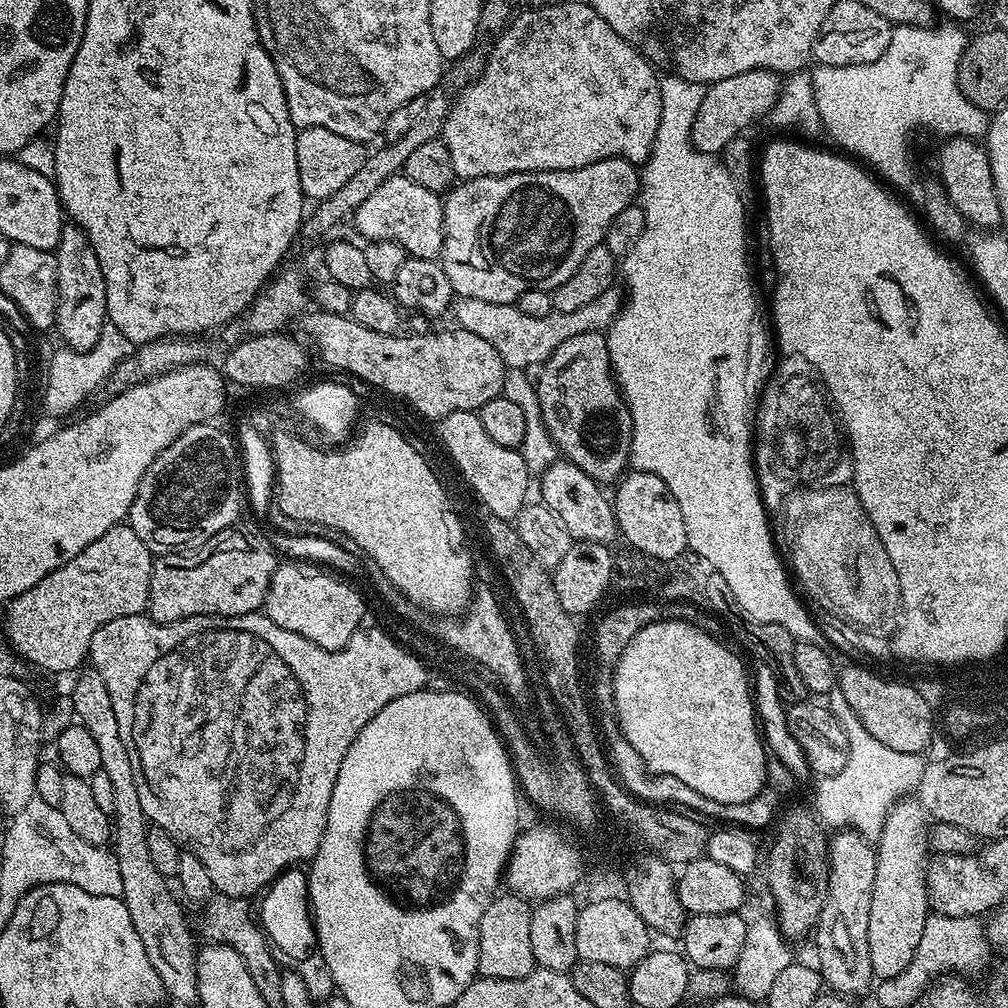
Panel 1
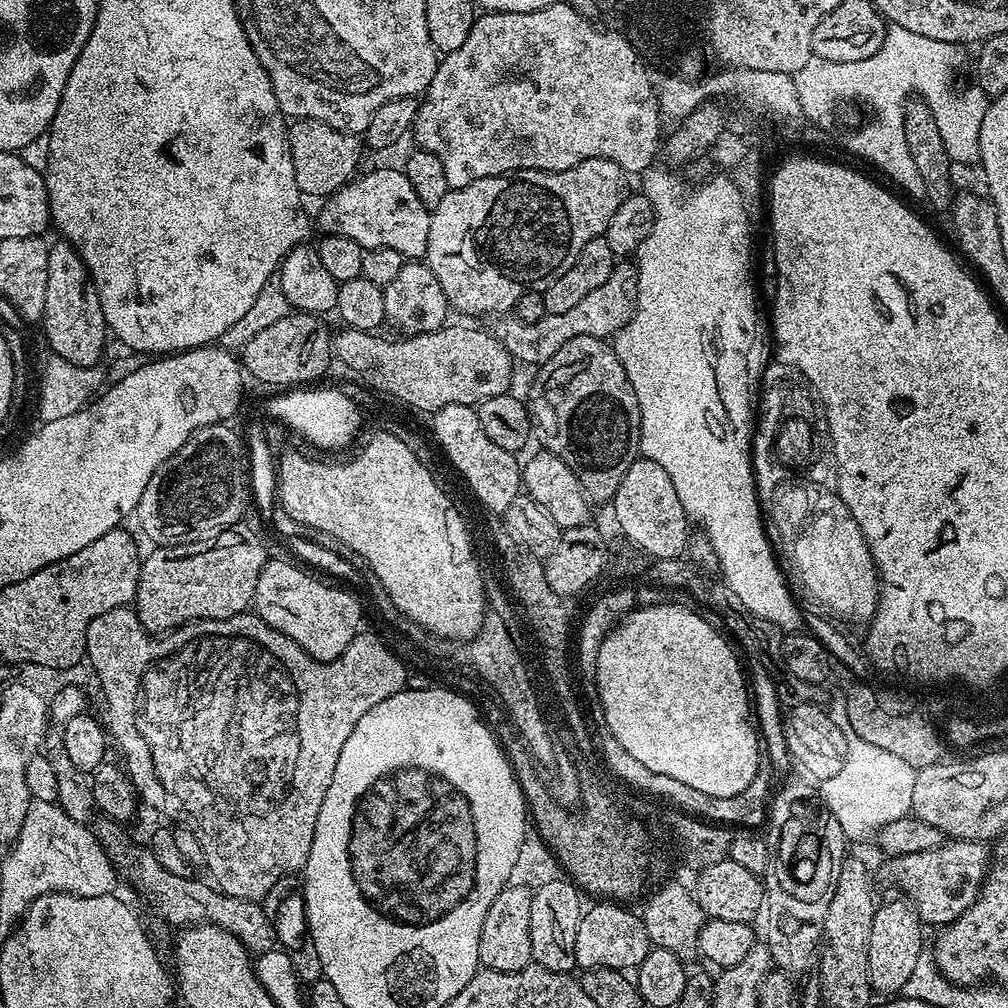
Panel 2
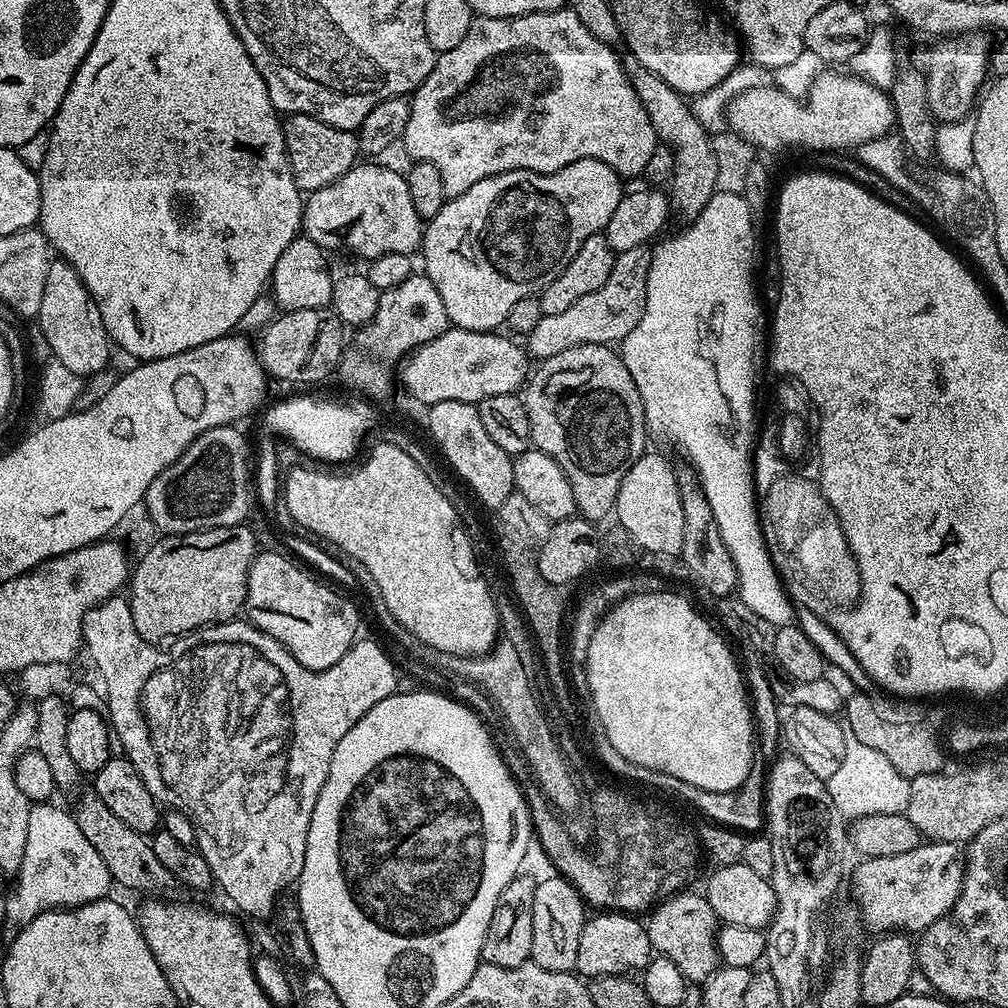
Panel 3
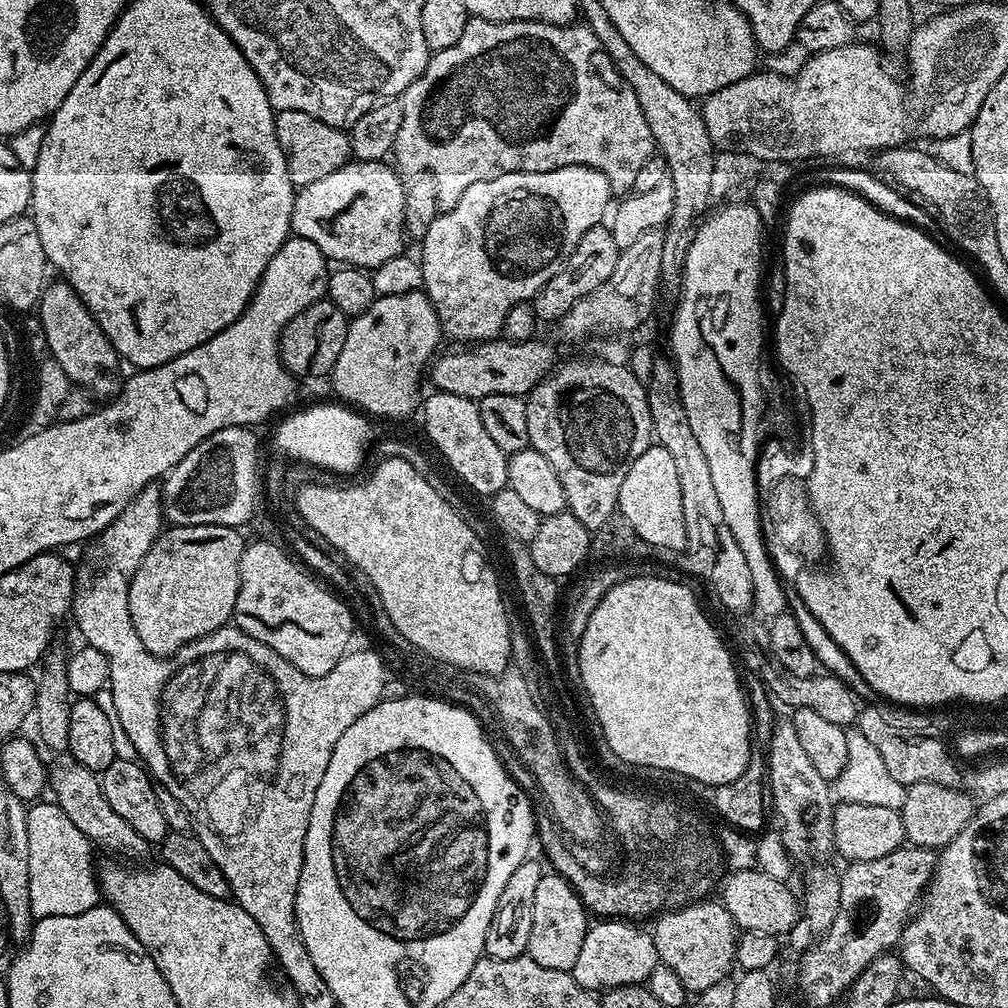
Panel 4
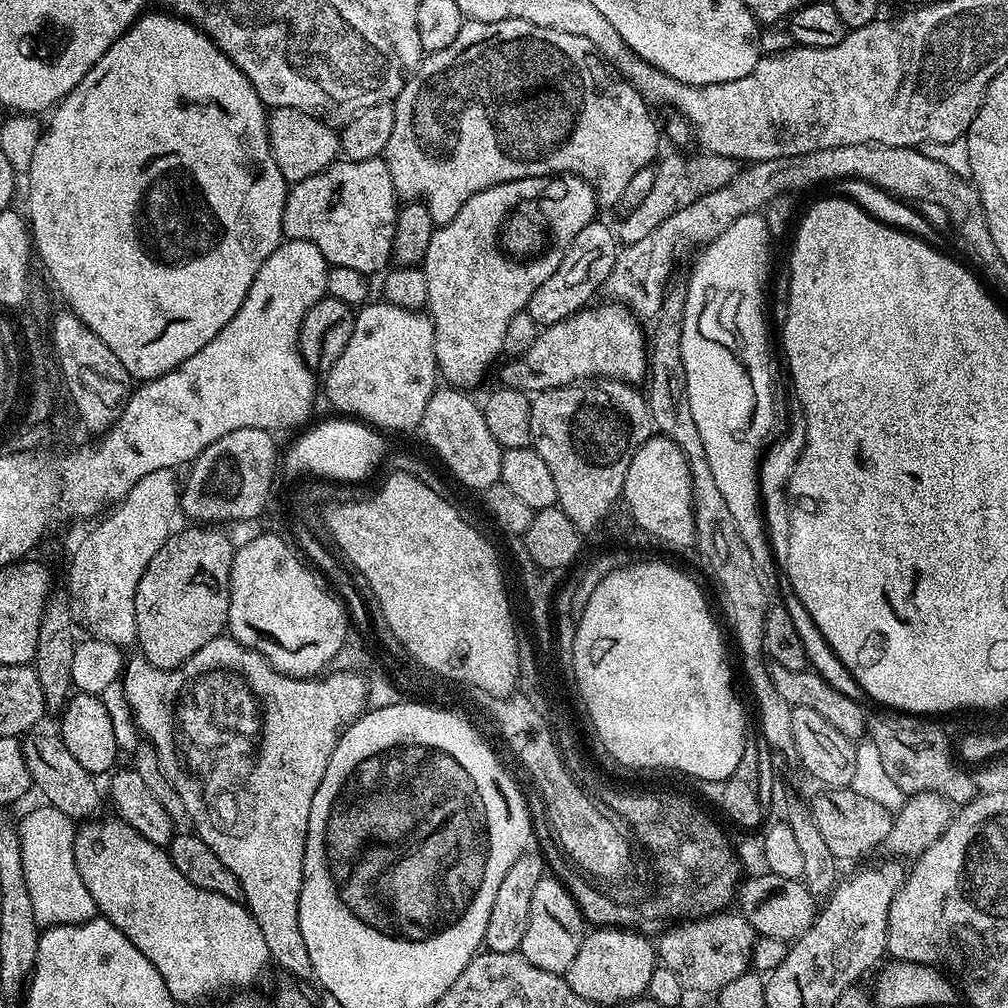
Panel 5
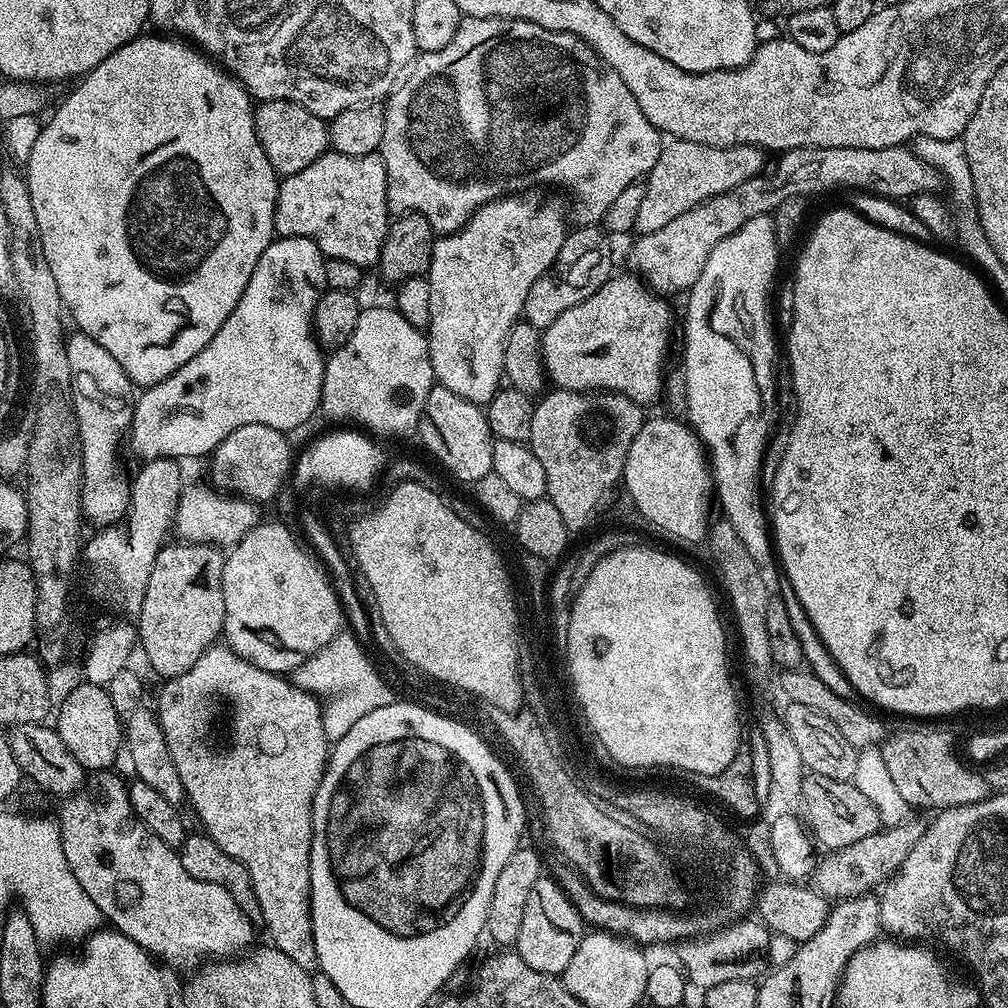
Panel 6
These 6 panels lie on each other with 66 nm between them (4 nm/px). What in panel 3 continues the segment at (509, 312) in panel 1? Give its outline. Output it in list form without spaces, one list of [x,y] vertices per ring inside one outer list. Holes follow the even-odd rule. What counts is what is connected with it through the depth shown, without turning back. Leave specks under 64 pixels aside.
[[[647,247],[635,248],[619,253],[610,270],[610,278],[598,286],[590,294],[578,298],[574,306],[562,310],[562,314],[550,314],[540,319],[534,330],[526,333],[526,351],[529,357],[543,362],[562,350],[570,350],[570,346],[579,344],[615,345],[623,342],[638,326],[638,318],[642,318],[646,306],[646,274],[650,252]]]

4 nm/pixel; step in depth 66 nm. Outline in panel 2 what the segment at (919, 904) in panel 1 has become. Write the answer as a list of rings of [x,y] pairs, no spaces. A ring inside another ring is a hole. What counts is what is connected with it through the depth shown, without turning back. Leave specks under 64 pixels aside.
[[[907,899],[888,900],[881,903],[874,914],[874,926],[870,926],[868,957],[870,958],[870,982],[873,993],[885,992],[892,998],[900,994],[904,984],[913,973],[919,956],[926,952],[924,936],[920,933],[922,921]]]

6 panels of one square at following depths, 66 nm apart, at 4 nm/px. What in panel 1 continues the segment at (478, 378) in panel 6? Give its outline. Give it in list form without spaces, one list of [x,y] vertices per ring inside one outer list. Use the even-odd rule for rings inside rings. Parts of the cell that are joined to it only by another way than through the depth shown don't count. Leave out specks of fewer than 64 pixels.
[[[615,156],[609,160],[599,160],[590,166],[582,166],[574,170],[558,170],[557,172],[515,172],[505,176],[483,176],[473,180],[465,180],[448,189],[443,197],[444,201],[444,241],[440,251],[438,262],[444,268],[446,278],[450,278],[450,286],[453,293],[460,298],[478,298],[482,302],[498,302],[499,304],[515,304],[516,299],[526,290],[551,290],[562,286],[574,270],[578,270],[582,258],[590,254],[590,250],[601,247],[604,235],[608,233],[610,222],[626,210],[637,199],[640,190],[641,173],[637,165],[631,164],[621,156]]]

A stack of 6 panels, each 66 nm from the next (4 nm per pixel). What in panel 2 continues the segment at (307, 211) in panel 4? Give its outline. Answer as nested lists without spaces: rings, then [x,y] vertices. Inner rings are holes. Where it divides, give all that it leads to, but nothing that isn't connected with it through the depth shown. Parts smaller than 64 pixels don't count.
[[[396,167],[380,168],[362,176],[323,201],[320,220],[324,223],[324,232],[352,239],[364,250],[393,248],[406,258],[427,257],[432,214],[429,205],[424,204],[414,192],[414,186],[410,186],[406,174]]]

